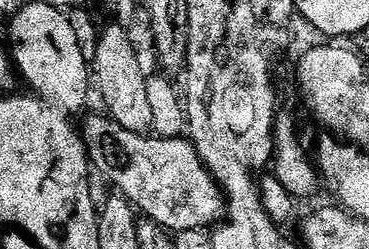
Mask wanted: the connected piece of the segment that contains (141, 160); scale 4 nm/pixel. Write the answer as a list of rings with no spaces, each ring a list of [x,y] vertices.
[[[104,113],[92,115],[85,123],[82,123],[82,138],[84,148],[88,150],[89,164],[95,170],[97,167],[116,186],[113,188],[123,195],[145,220],[157,223],[169,233],[179,233],[212,229],[225,218],[226,196],[213,181],[212,174],[204,167],[196,148],[187,138],[161,139],[147,137],[137,131],[127,131]]]

